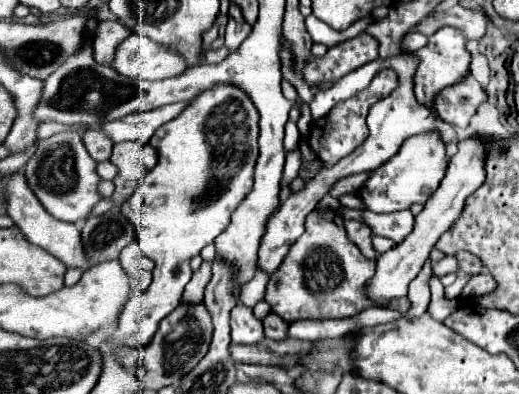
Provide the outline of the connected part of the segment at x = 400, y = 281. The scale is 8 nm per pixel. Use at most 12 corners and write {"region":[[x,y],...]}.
{"region":[[458,142],[402,244],[378,258],[368,296],[406,296],[432,246],[482,186],[484,146]]}

